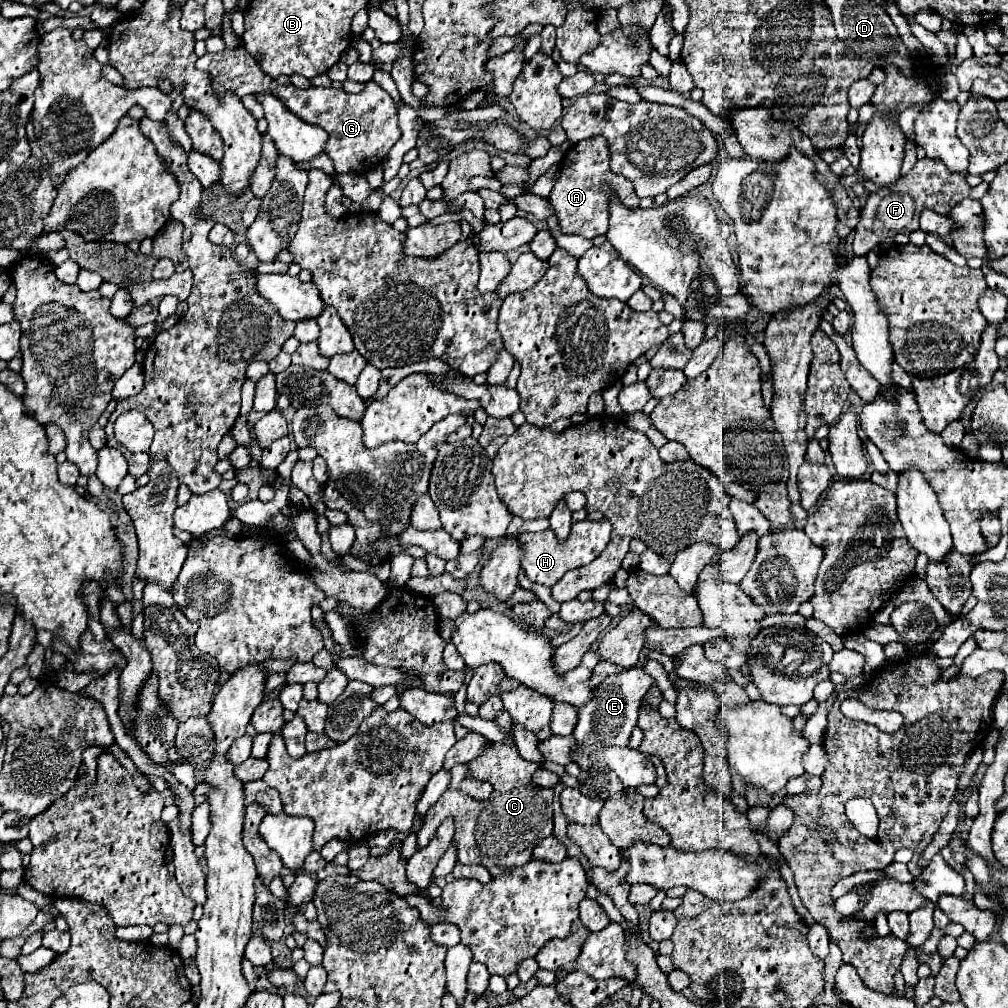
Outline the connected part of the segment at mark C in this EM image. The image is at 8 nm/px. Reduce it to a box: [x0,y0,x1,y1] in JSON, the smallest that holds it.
[417,709,553,877]

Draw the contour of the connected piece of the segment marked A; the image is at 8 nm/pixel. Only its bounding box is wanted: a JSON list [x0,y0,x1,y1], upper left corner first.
[549,137,639,239]

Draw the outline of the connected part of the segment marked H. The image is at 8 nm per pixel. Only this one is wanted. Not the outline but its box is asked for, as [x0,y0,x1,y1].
[521,517,611,587]

